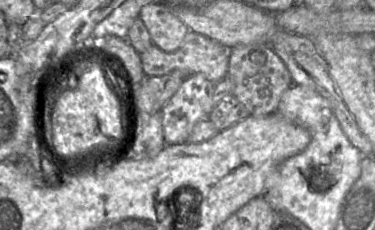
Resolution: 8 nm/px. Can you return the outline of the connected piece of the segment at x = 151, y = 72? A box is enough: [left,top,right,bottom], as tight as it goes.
[140,30,230,83]

